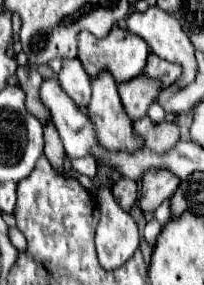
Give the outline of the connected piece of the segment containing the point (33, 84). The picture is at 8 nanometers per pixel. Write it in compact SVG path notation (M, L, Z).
M18 67L18 81L20 81L22 91L26 93L28 111L42 125L46 125L52 117L50 117L50 109L46 109L46 105L42 105L42 101L40 101L40 85L42 85L40 73L36 69L32 69L32 67Z

